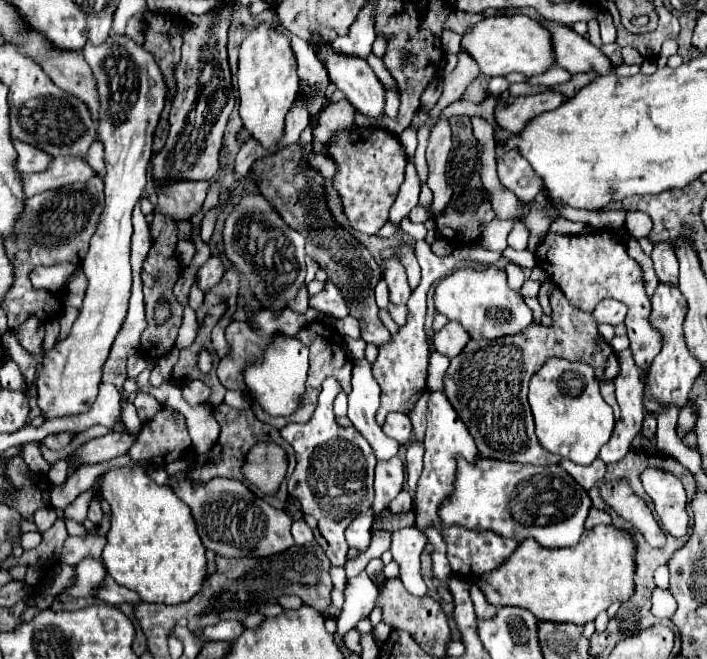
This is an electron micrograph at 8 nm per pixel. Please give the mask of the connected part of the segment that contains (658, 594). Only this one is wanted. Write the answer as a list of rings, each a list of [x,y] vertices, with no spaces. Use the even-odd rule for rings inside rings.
[[[659,587],[652,592],[651,603],[651,612],[658,618],[671,618],[677,608],[677,603],[670,591]]]

